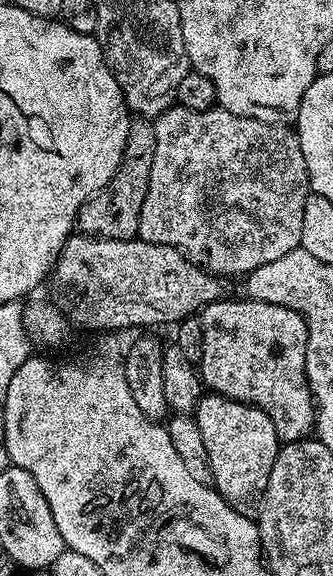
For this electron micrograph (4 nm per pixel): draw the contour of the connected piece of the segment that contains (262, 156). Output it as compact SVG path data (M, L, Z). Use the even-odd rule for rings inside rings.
M175 105L153 120L153 125L156 129L156 161L152 161L148 197L144 197L144 209L140 209L137 238L144 240L145 243L174 247L191 263L204 267L219 277L227 277L226 275L245 277L250 272L260 269L260 265L268 265L268 261L276 261L279 257L284 257L284 253L292 253L292 249L300 246L302 241L300 229L304 229L304 201L312 192L308 165L304 161L304 149L300 149L297 130L281 123L265 123L252 117L240 117L236 113L228 113L217 105L206 111Z

